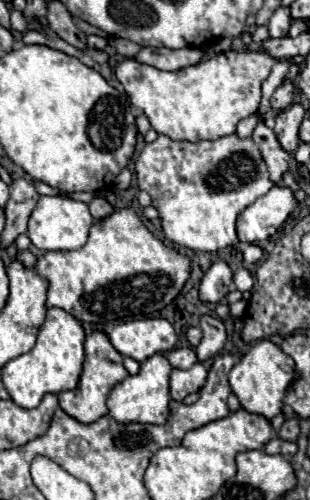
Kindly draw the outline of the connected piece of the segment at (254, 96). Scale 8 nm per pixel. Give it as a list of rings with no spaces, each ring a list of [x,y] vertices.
[[[230,50],[176,72],[162,72],[130,58],[118,64],[116,76],[132,98],[132,106],[148,116],[158,134],[166,134],[174,140],[198,142],[234,134],[240,120],[258,112],[262,98],[260,86],[268,78],[274,62],[276,60],[264,56],[264,52]]]

